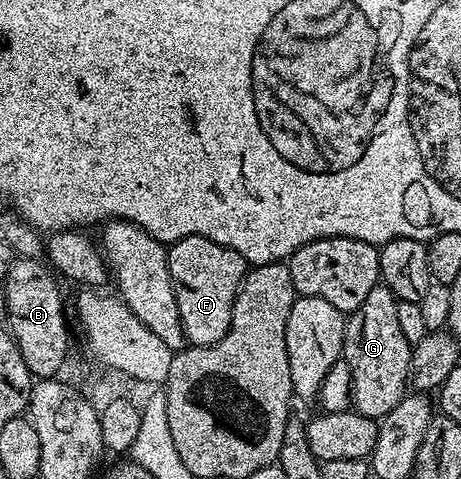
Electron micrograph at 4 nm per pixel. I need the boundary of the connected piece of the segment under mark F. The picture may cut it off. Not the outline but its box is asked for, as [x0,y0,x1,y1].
[168,235,247,346]

